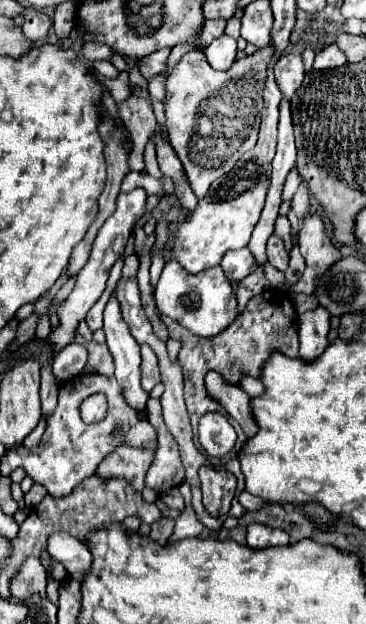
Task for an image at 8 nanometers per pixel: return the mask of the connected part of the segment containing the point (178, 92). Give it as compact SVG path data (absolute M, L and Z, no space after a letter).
M264 47L264 49L258 49L254 55L238 59L234 63L234 67L220 73L220 71L214 71L212 67L208 67L208 61L204 59L202 51L188 51L172 69L168 69L168 55L164 49L164 51L156 51L148 57L144 57L138 63L138 71L146 81L156 75L166 75L166 81L164 81L166 97L162 101L164 113L166 113L166 123L164 123L162 131L166 131L170 147L176 151L178 159L182 161L188 181L192 185L192 191L198 199L202 199L206 195L206 191L214 179L218 179L220 175L226 175L236 165L240 155L244 155L248 149L252 149L256 145L258 129L260 129L260 111L264 105L262 103L264 75L266 75L266 67L268 67L270 59L272 59L272 47Z

